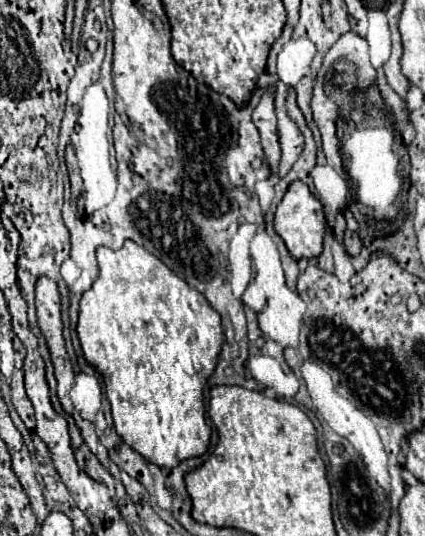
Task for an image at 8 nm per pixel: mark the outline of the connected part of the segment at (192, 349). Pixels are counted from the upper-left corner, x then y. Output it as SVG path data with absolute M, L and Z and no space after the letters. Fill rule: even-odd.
M128 240L120 250L102 246L96 256L100 276L80 302L76 330L88 364L92 364L104 378L118 436L146 462L160 468L174 468L186 458L202 456L212 438L212 428L206 424L203 392L206 380L216 368L224 342L220 314L198 290L192 290L182 278L172 274L168 266L132 240Z

